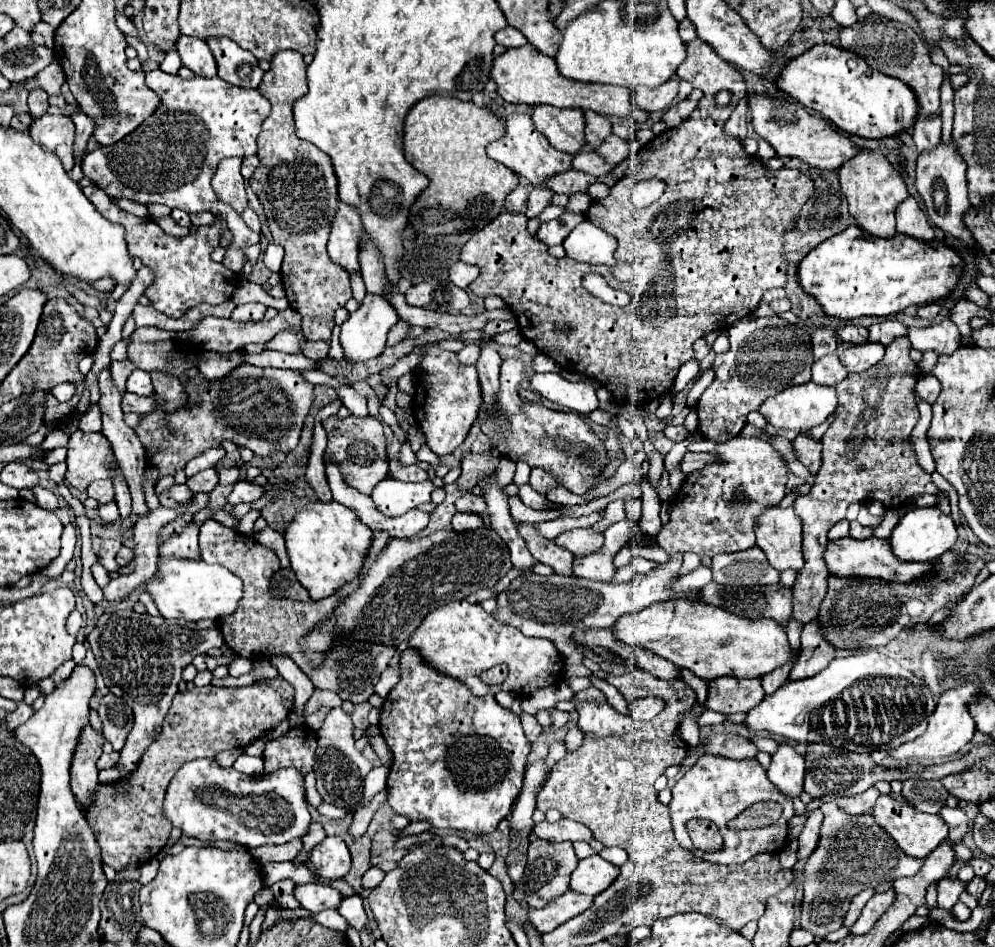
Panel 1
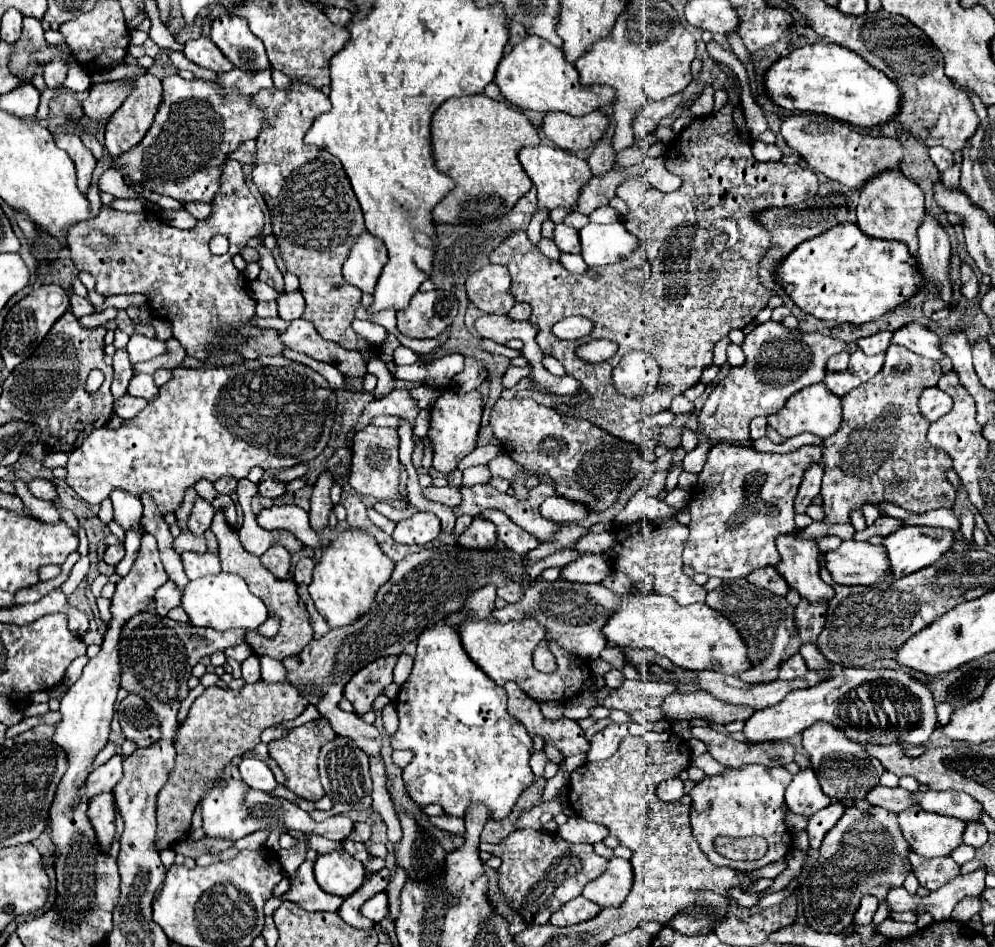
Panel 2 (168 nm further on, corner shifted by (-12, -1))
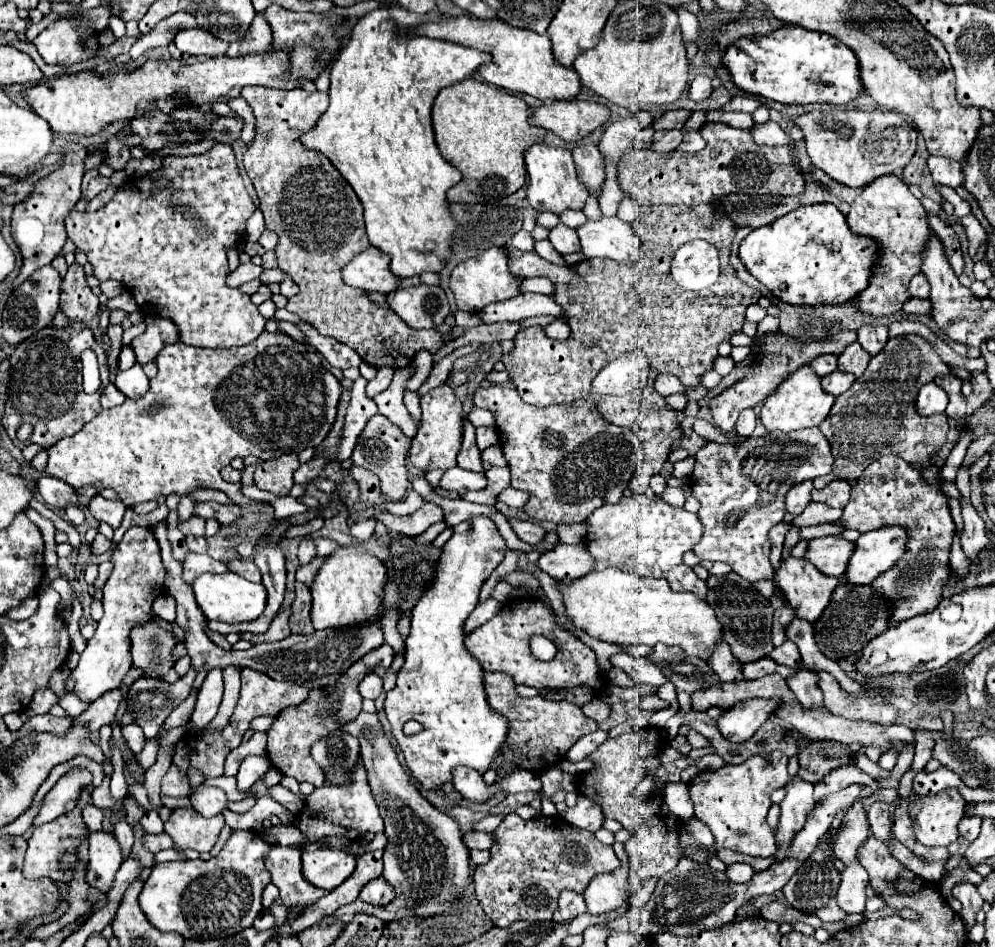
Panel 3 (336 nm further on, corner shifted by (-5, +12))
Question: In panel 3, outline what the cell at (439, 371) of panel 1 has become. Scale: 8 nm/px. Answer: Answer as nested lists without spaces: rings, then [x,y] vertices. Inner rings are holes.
[[[445,383],[437,389],[431,389],[427,395],[421,397],[421,425],[417,435],[413,437],[411,449],[409,449],[409,457],[413,467],[417,467],[419,471],[427,473],[431,469],[449,469],[457,465],[457,453],[461,449],[461,441],[463,441],[463,421],[465,421],[465,413],[463,413],[463,403],[461,399],[455,395],[453,385]]]

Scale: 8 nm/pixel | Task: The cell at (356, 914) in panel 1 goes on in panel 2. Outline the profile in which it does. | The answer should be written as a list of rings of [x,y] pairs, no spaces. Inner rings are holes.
[[[380,892],[374,898],[370,898],[368,902],[364,902],[360,912],[362,912],[362,916],[366,916],[374,924],[378,924],[388,914],[388,896],[386,896],[386,892]]]

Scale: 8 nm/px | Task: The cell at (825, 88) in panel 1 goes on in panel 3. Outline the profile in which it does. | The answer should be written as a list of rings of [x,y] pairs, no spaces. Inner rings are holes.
[[[781,27],[761,39],[739,39],[725,51],[723,63],[739,89],[777,103],[847,105],[863,93],[857,55],[839,39],[803,27]]]

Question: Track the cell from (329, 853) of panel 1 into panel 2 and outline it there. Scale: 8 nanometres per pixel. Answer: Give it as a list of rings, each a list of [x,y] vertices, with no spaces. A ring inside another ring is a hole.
[[[346,850],[318,856],[314,864],[314,876],[324,892],[340,898],[348,898],[366,880],[362,862],[352,858]]]

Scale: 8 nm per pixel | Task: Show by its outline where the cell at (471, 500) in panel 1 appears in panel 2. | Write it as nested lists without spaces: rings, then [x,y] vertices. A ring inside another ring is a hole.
[[[486,510],[482,516],[496,524],[496,528],[498,528],[498,540],[502,540],[510,550],[526,556],[530,550],[534,550],[538,546],[538,540],[534,540],[534,536],[530,536],[528,532],[522,532],[522,528],[518,528],[502,512],[498,512],[498,510]]]

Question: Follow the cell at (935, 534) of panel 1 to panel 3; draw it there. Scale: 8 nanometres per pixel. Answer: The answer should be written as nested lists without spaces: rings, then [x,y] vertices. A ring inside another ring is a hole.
[[[895,525],[863,533],[855,541],[855,553],[847,565],[847,583],[869,585],[881,573],[893,569],[907,551],[907,539],[907,529]]]

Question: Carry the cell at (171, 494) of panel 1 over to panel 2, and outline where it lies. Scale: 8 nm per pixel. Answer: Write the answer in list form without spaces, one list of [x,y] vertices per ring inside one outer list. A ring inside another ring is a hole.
[[[198,498],[194,502],[194,508],[192,508],[192,514],[190,514],[190,520],[188,520],[188,528],[194,536],[204,536],[204,532],[208,530],[208,524],[214,516],[214,508],[204,500],[204,498]]]

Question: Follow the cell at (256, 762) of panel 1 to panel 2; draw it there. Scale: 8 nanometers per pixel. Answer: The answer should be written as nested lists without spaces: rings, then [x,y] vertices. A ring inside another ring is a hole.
[[[244,758],[238,768],[240,768],[242,780],[244,780],[250,788],[254,788],[254,790],[272,792],[272,790],[278,786],[278,782],[274,780],[272,770],[270,770],[264,762],[260,762],[260,760],[256,760],[256,758]]]

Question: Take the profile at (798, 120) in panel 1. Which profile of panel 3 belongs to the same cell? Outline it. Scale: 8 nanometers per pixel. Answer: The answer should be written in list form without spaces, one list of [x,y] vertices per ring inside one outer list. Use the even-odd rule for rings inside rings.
[[[823,107],[823,111],[811,111],[809,119],[797,125],[807,143],[807,153],[815,167],[827,173],[831,179],[847,187],[865,187],[873,179],[901,171],[915,153],[917,129],[907,115],[891,111],[849,111],[843,107]]]

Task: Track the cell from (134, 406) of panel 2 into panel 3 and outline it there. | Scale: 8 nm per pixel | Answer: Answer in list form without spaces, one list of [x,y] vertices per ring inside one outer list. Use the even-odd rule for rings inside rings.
[[[109,383],[109,385],[105,387],[105,391],[101,393],[101,405],[103,405],[105,409],[115,407],[115,405],[121,405],[125,399],[127,399],[127,397],[125,397],[113,383]]]

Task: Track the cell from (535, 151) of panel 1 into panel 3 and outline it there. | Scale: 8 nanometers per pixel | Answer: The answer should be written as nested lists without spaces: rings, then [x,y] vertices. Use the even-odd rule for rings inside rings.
[[[535,143],[525,151],[525,167],[529,173],[529,185],[527,185],[527,201],[537,211],[551,211],[561,213],[565,209],[583,209],[583,203],[589,195],[587,187],[579,181],[575,163],[569,149],[553,147],[547,143]]]

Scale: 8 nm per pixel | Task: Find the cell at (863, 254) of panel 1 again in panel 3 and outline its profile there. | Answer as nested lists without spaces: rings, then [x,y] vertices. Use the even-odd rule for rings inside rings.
[[[831,203],[799,207],[785,217],[751,231],[739,247],[749,273],[791,305],[843,305],[869,287],[881,247],[875,239],[849,229],[845,215]]]

